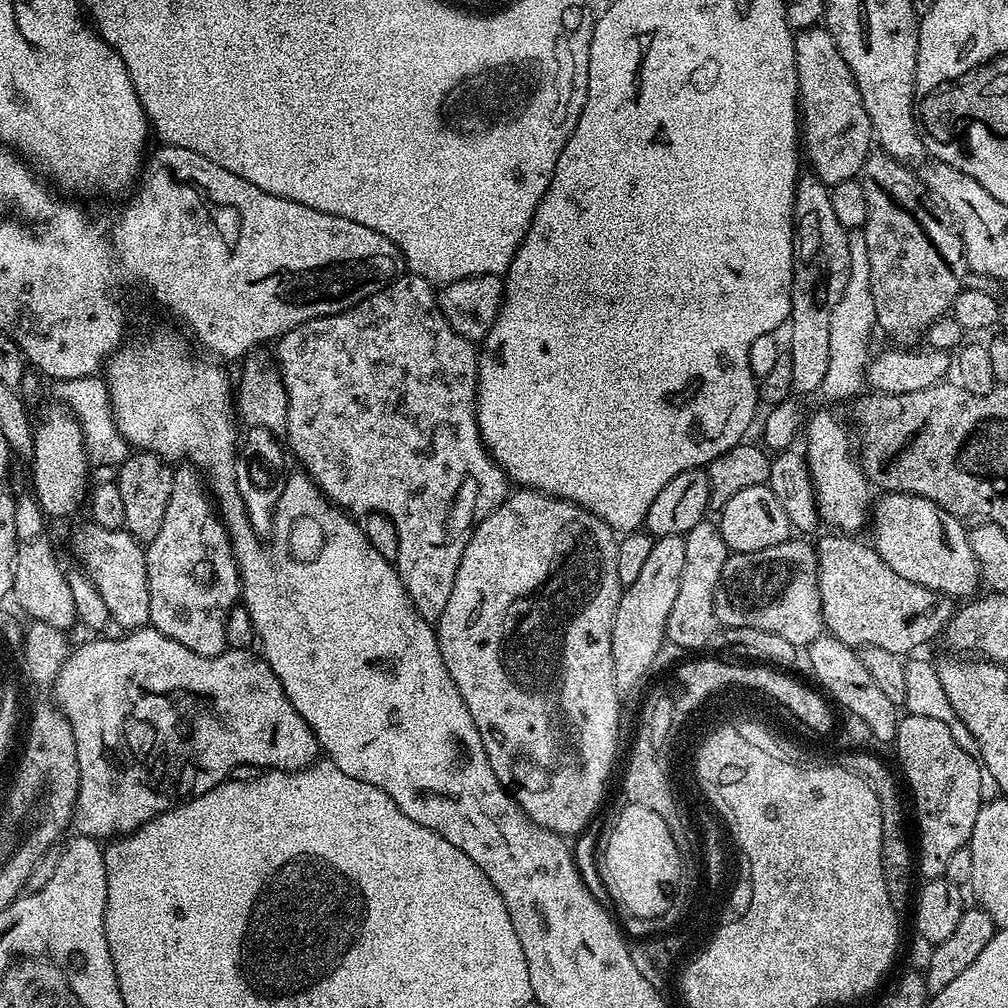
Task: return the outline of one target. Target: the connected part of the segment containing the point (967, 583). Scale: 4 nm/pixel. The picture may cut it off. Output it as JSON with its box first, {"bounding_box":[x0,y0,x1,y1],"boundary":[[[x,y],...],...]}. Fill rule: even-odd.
{"bounding_box":[870,490,982,597],"boundary":[[[888,490],[883,495],[877,504],[875,501],[870,512],[871,543],[890,570],[944,596],[975,597],[976,587],[981,587],[982,579],[968,541],[969,531],[960,525],[963,523],[951,512],[945,512],[934,502],[915,496],[913,492]]]}

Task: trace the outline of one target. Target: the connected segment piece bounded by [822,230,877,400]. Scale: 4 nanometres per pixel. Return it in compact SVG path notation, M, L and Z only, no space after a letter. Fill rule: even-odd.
M856 230L849 235L849 270L848 281L838 304L830 314L830 360L829 369L822 385L823 391L828 391L836 400L848 400L851 396L859 397L860 391L866 388L866 376L862 369L869 359L868 343L872 340L872 328L877 327L876 311L874 310L874 290L870 290L870 258L866 250L866 238L863 231Z

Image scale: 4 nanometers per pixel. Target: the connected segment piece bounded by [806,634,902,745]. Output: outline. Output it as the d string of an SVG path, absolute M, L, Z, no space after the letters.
M831 634L820 635L814 643L807 645L807 652L808 660L812 663L812 672L816 675L817 682L815 681L815 683L837 705L840 703L845 708L843 711L847 715L862 718L862 722L866 722L866 726L870 726L873 741L877 745L879 743L891 745L896 739L896 731L902 719L901 713L896 713L899 712L898 705L890 702L890 698L886 698L882 686L878 686L878 682L874 682L870 670L866 670L866 666L860 661L859 653Z

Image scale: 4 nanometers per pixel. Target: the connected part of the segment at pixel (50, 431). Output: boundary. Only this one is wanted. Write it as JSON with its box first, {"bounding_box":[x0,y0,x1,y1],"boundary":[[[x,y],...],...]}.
{"bounding_box":[30,402,90,518],"boundary":[[[52,402],[44,412],[44,421],[41,424],[37,423],[34,431],[35,440],[30,460],[32,482],[36,486],[34,496],[48,518],[72,516],[82,508],[82,501],[90,488],[90,483],[88,484],[90,461],[84,451],[80,427],[65,405]]]}

